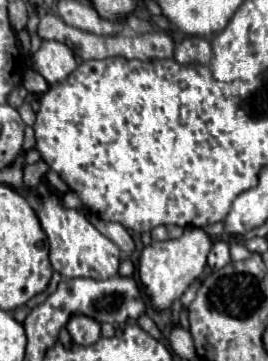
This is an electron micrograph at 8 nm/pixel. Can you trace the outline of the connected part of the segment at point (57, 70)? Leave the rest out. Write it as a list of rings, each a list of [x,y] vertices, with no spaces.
[[[45,40],[41,48],[29,56],[29,66],[39,72],[49,84],[57,84],[77,68],[77,62],[65,44]]]

